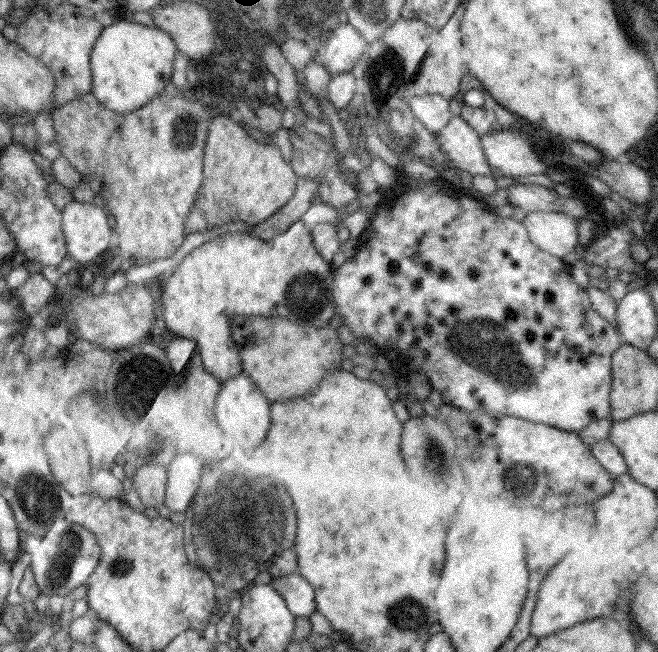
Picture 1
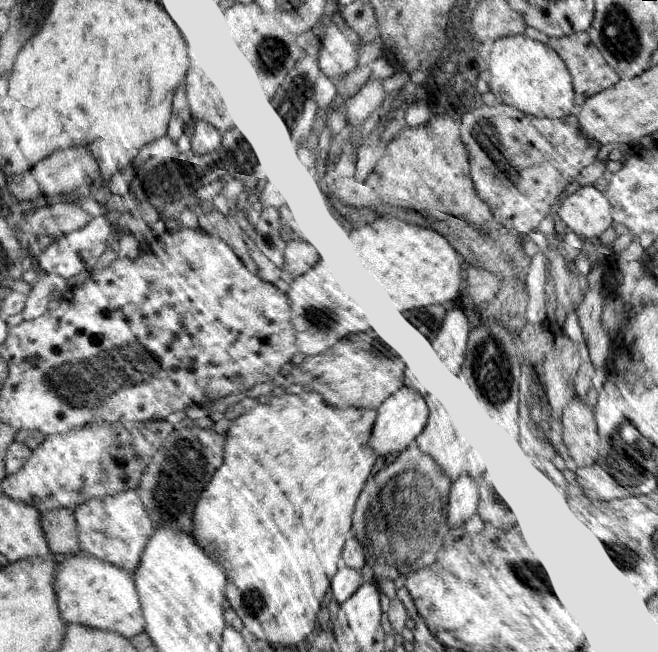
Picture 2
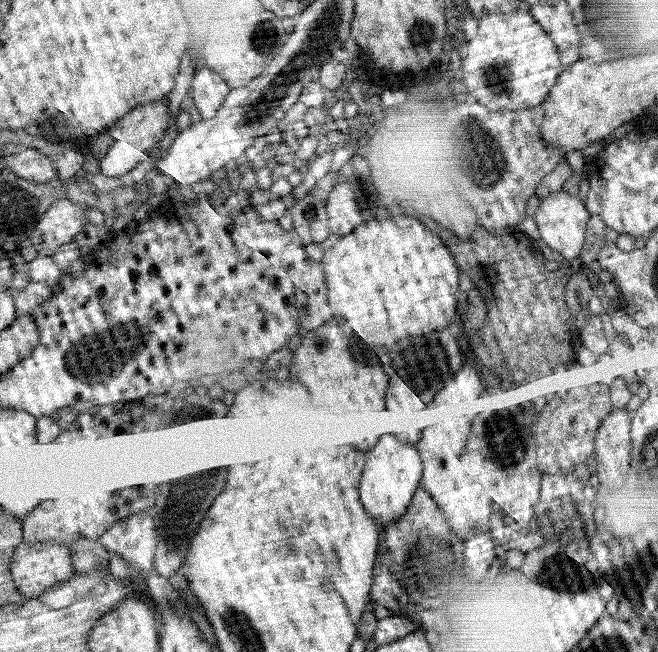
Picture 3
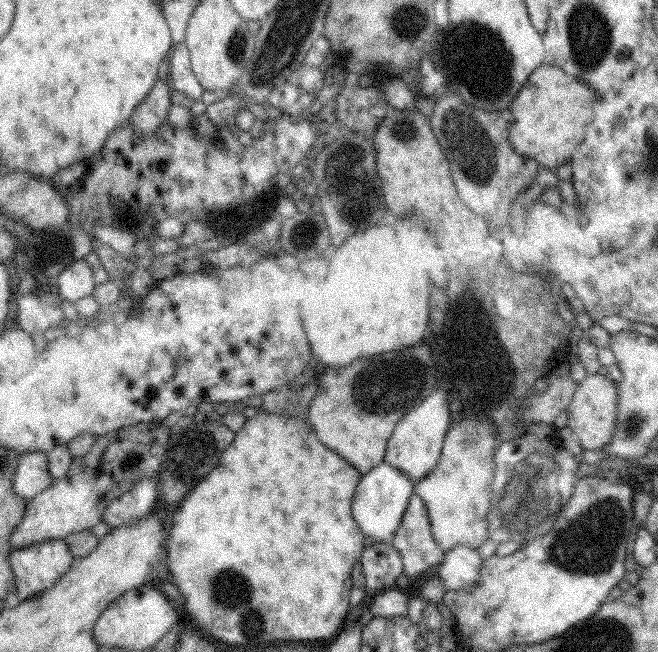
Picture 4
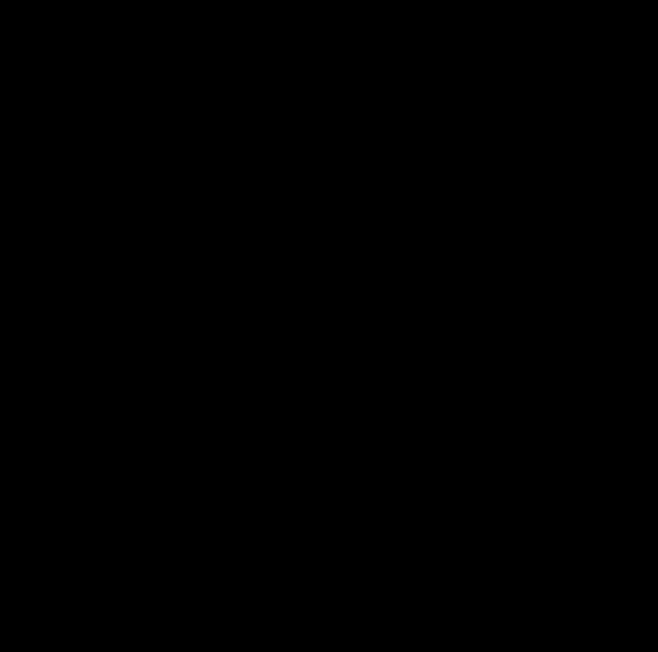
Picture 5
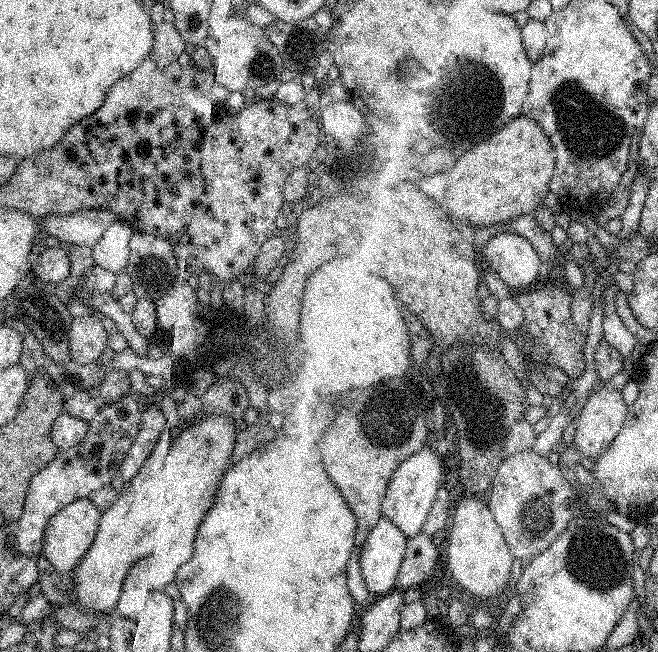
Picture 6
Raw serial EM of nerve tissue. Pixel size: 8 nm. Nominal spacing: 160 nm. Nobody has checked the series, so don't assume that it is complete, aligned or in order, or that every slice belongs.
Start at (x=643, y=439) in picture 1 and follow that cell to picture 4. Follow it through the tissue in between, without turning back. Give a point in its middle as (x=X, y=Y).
(x=31, y=477)

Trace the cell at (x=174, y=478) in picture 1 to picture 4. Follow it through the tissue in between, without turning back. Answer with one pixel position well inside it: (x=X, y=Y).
(x=457, y=571)

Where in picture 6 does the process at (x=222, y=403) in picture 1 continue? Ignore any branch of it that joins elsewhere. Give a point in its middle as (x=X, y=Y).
(x=381, y=553)

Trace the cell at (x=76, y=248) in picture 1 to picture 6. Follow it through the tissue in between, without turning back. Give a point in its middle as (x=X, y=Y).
(x=516, y=263)

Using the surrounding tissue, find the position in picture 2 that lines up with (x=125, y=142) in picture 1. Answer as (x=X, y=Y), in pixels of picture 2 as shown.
(x=542, y=142)

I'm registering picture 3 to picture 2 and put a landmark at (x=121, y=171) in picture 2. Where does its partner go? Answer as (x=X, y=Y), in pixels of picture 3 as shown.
(x=164, y=145)

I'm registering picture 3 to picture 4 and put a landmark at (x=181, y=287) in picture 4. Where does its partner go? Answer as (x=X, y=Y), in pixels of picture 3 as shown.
(x=147, y=243)

